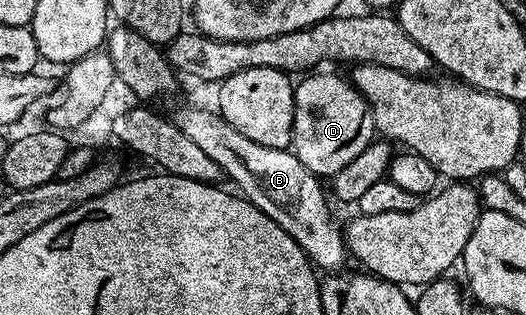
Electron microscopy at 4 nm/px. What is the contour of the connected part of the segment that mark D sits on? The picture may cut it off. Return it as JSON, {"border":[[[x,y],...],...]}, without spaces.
{"border":[[[310,73],[294,89],[294,156],[319,177],[333,177],[375,142],[374,115],[349,78]]]}

